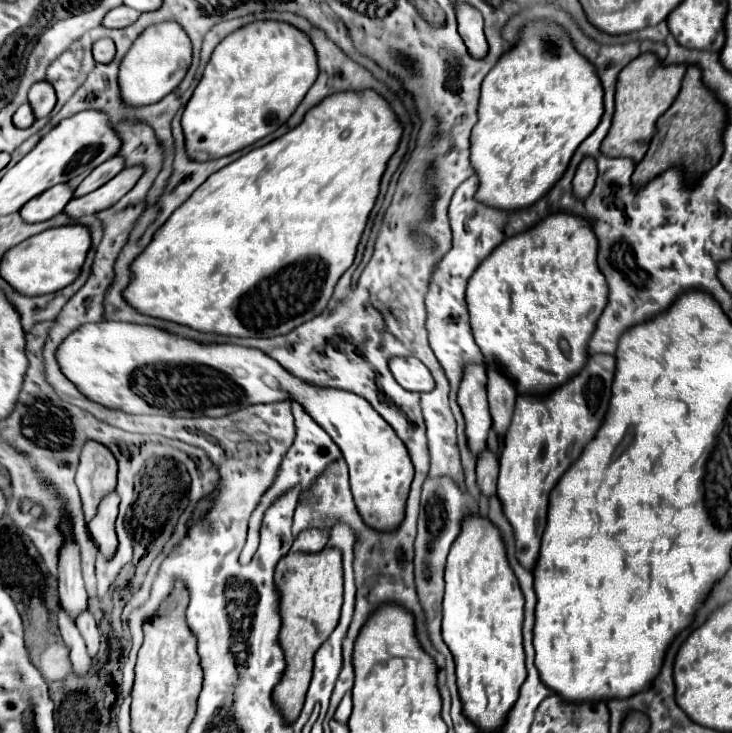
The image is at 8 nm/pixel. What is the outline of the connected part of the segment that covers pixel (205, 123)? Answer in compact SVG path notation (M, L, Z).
M273 19L253 21L249 25L239 27L215 47L211 61L203 71L203 79L185 107L183 131L187 137L187 151L191 151L195 159L217 159L241 151L255 141L271 135L293 115L297 105L303 101L303 97L315 83L317 75L319 65L315 47L301 29Z

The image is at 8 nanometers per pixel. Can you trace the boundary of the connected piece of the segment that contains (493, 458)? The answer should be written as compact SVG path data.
M483 449L477 457L477 485L481 493L493 495L497 489L497 477L499 477L497 453L491 449Z

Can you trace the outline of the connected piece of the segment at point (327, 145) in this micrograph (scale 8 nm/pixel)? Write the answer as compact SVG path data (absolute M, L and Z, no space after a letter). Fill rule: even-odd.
M363 89L363 91L341 91L335 95L329 95L327 99L323 99L323 103L307 111L305 119L295 129L291 129L283 137L263 147L249 151L241 159L223 167L223 171L217 171L215 175L211 175L207 183L203 183L203 187L199 187L199 191L195 191L195 195L191 195L191 199L183 203L183 207L179 207L179 211L171 215L171 219L155 233L149 247L135 259L131 267L135 271L135 279L131 281L131 287L127 287L127 299L135 303L137 311L143 311L147 315L171 319L175 323L193 327L197 331L211 331L211 333L235 335L235 337L285 335L287 331L293 331L297 325L317 317L327 307L327 301L331 299L333 287L339 281L339 277L353 265L359 239L365 231L371 209L379 195L381 177L387 169L389 159L399 147L401 135L403 135L403 123L399 121L397 113L389 107L387 99L379 95L377 91Z

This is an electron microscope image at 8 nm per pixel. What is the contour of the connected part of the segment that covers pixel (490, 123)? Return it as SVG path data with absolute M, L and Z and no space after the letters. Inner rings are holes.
M533 21L533 25L525 25L521 29L517 43L501 55L493 71L483 79L481 85L481 101L479 101L479 123L475 125L475 131L471 135L471 165L475 167L481 185L477 191L477 199L483 199L485 203L491 203L491 207L503 207L503 209L519 209L519 207L529 207L531 203L539 201L563 175L567 169L567 163L571 161L571 155L579 147L579 143L599 125L599 119L603 115L603 85L601 79L595 71L595 65L589 61L583 61L583 55L575 49L573 41L567 37L567 31L561 25L555 25L553 21Z

